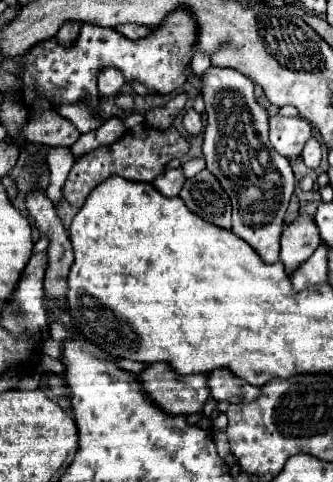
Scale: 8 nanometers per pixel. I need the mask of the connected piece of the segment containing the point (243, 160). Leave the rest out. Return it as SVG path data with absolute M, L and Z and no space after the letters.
M216 66L208 68L208 72L204 72L204 76L200 76L200 78L202 78L202 82L204 82L204 86L202 86L202 98L204 98L204 102L206 102L206 120L208 120L206 130L204 130L204 144L202 144L206 168L218 178L218 182L222 184L222 188L230 194L232 208L234 208L234 212L232 212L232 232L234 232L238 238L242 238L244 242L248 242L266 264L274 264L274 262L278 262L278 252L280 252L280 232L282 232L282 226L284 226L284 212L286 212L288 202L290 202L290 196L292 196L292 192L294 192L294 172L292 172L292 168L290 168L288 158L280 156L280 154L278 154L276 150L272 150L272 146L270 146L270 140L268 140L268 112L266 112L266 110L256 102L256 98L254 98L254 84L252 84L252 80L250 80L248 76L232 70L232 68L216 68Z

